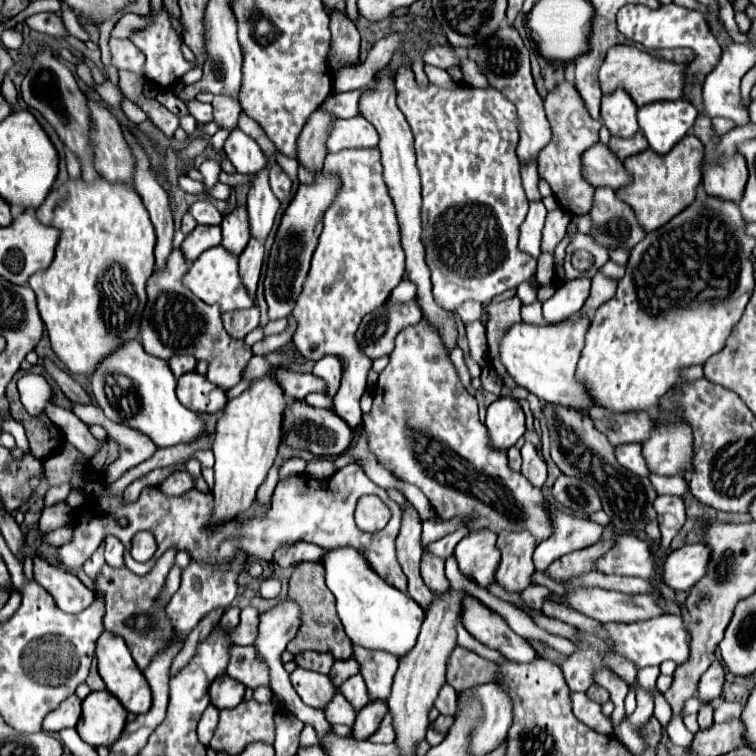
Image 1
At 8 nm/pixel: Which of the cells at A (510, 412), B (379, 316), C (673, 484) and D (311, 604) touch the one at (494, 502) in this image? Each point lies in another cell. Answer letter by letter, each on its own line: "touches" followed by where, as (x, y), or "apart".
A: touches (488, 440)
B: touches (399, 332)
C: apart
D: apart

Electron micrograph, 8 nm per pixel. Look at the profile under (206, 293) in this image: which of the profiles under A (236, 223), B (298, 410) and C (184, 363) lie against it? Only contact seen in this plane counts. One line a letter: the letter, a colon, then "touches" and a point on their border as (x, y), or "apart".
A: touches (228, 250)
B: apart
C: apart

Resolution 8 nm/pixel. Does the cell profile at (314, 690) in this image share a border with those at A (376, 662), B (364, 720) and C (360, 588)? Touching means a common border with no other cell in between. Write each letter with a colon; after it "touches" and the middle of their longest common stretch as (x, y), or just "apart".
A: apart
B: apart
C: apart

